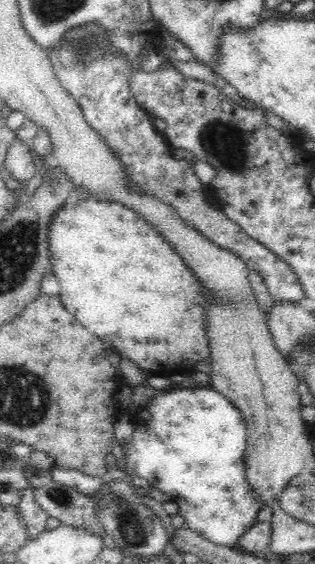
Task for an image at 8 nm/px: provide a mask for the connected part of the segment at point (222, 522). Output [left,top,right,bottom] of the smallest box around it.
[124,384,261,548]

